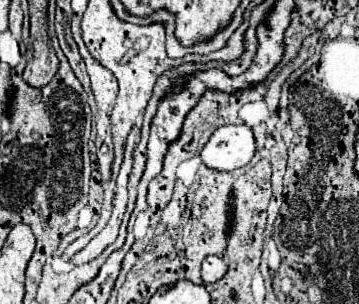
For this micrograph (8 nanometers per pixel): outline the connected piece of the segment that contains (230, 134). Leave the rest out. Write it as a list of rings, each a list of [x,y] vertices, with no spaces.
[[[246,125],[218,127],[210,141],[202,147],[200,159],[206,167],[216,171],[232,171],[244,167],[256,151],[256,141]]]

